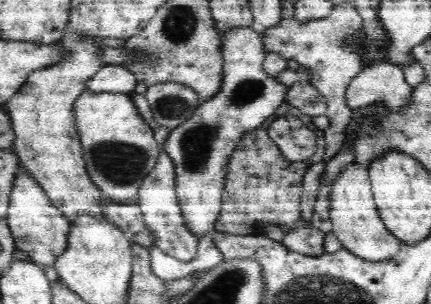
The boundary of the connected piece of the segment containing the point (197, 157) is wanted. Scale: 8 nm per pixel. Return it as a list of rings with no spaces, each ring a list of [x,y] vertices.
[[[239,28],[226,33],[221,38],[221,54],[223,55],[223,76],[218,93],[210,99],[201,100],[188,121],[175,127],[162,145],[164,151],[172,159],[175,168],[175,195],[186,227],[199,238],[211,232],[221,215],[221,204],[225,191],[225,180],[229,172],[231,155],[241,143],[241,138],[251,129],[260,127],[268,118],[276,113],[276,109],[285,101],[288,87],[274,80],[266,73],[263,61],[266,57],[263,49],[262,33],[256,28]]]

